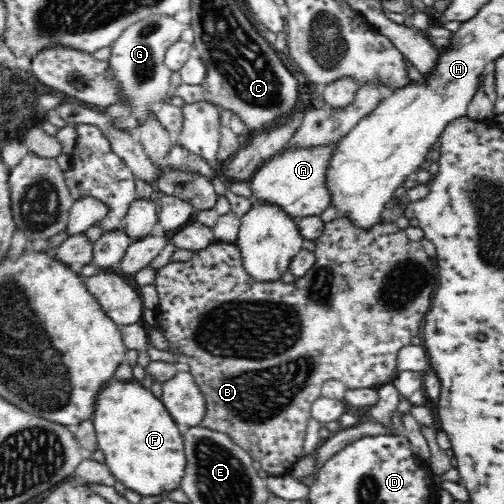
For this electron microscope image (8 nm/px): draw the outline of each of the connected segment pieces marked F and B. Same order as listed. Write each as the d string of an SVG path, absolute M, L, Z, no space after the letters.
M114 376L108 379L95 397L91 421L98 449L104 453L105 463L116 480L142 496L158 493L165 496L179 488L187 463L184 437L162 399L154 396L151 388L145 388L135 377L121 380Z
M341 215L325 223L322 236L319 236L315 242L316 250L313 254L316 260L313 267L304 276L296 277L288 284L278 280L258 281L251 277L244 269L242 252L234 243L216 242L196 251L188 262L171 261L157 269L155 287L159 293L161 305L149 318L153 324L162 327L162 334L172 345L180 348L182 351L180 360L187 361L190 365L189 372L196 379L196 383L206 397L206 416L201 426L230 435L234 442L242 445L242 448L250 453L254 461L260 462L262 470L268 472L269 475L289 474L294 464L301 460L307 422L311 417L311 406L318 397L321 397L322 386L326 380L341 380L348 390L372 389L381 387L389 382L388 378L394 378L398 374L395 370L397 354L401 348L410 345L410 340L414 336L420 336L424 316L431 308L432 296L439 283L434 259L426 254L420 242L408 238L405 230L398 227L393 219L380 220L369 229L364 229L356 225L352 219Z

